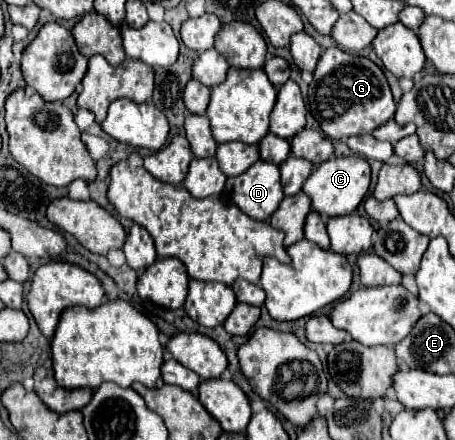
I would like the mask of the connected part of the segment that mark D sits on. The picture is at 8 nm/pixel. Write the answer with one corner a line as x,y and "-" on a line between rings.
258,160
240,176
228,178
226,186
232,202
254,220
266,220
284,198
278,166

